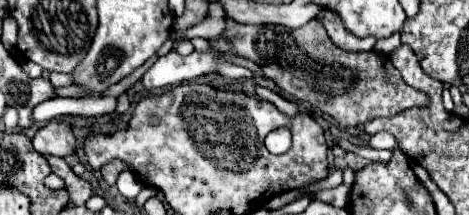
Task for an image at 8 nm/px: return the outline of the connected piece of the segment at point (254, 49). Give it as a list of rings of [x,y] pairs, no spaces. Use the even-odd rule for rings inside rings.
[[[226,18],[226,30],[222,36],[230,36],[232,26],[234,38],[224,40],[238,56],[256,62],[264,70],[266,78],[274,80],[284,92],[298,100],[310,102],[330,114],[344,128],[360,126],[370,118],[392,118],[406,108],[426,104],[426,96],[402,82],[400,76],[384,76],[386,58],[374,52],[358,54],[336,48],[320,20],[312,20],[302,28],[290,30],[286,26],[244,26]],[[370,70],[374,70],[376,78],[370,76]]]

